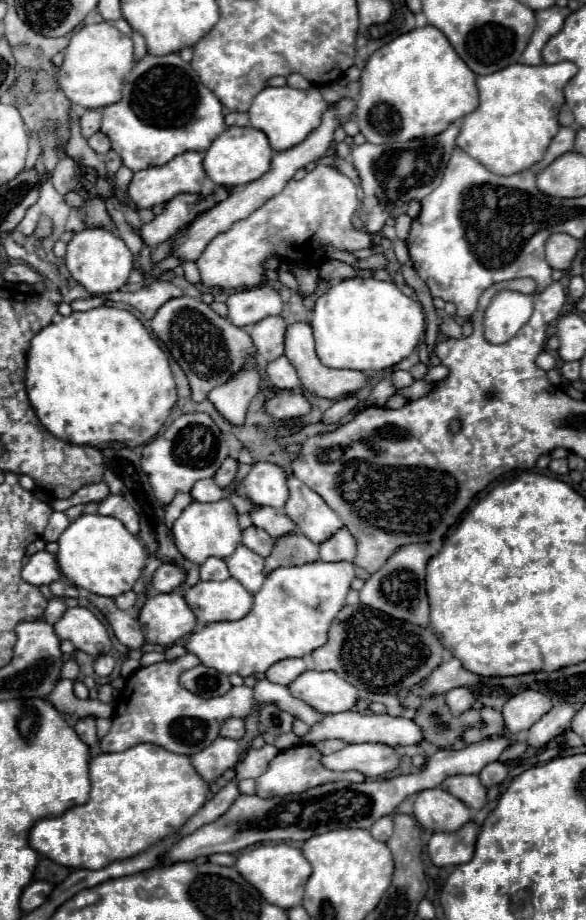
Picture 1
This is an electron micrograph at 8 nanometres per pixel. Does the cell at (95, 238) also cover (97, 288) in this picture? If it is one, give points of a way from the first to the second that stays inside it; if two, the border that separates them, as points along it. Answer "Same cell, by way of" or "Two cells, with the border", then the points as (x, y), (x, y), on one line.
Same cell, by way of (96, 264)

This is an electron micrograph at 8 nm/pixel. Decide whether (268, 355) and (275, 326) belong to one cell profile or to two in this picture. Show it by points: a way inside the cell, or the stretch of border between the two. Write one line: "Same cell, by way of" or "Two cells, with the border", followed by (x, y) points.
Same cell, by way of (272, 342)

